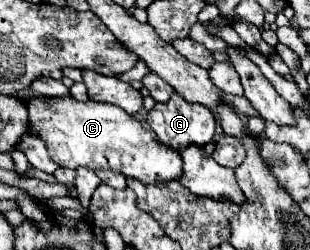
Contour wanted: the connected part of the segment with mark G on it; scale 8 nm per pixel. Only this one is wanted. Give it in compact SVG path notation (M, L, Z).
M176 92L172 98L164 104L154 104L154 108L148 112L148 124L156 132L158 140L162 144L168 144L172 148L188 148L188 146L204 146L212 140L216 130L216 118L208 108L202 108L202 104L190 104Z

